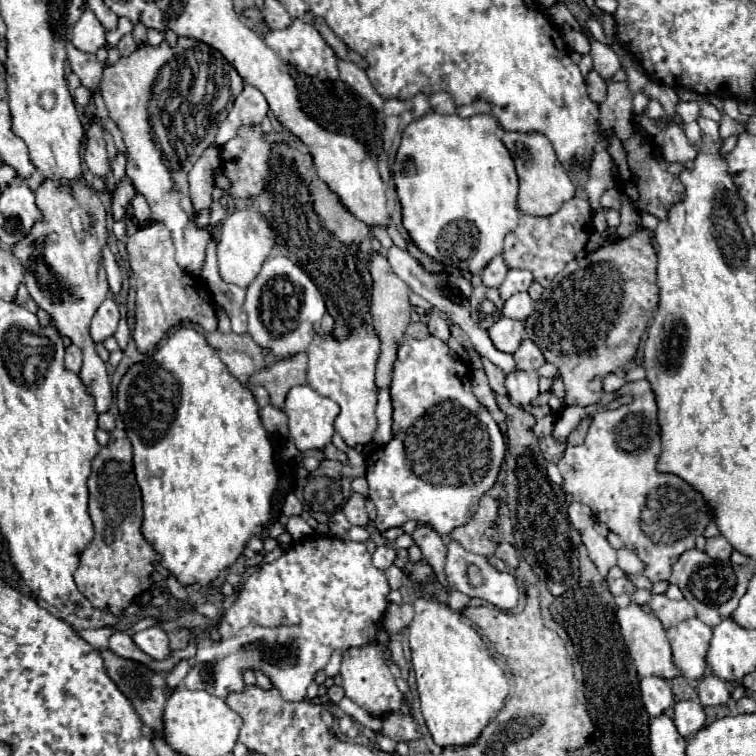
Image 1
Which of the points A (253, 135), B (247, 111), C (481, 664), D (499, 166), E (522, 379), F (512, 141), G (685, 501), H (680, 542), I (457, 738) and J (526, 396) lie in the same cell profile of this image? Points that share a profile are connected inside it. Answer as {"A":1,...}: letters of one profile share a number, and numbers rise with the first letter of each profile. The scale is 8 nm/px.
{"A":1,"B":2,"C":3,"D":4,"E":5,"F":6,"G":7,"H":7,"I":3,"J":5}

